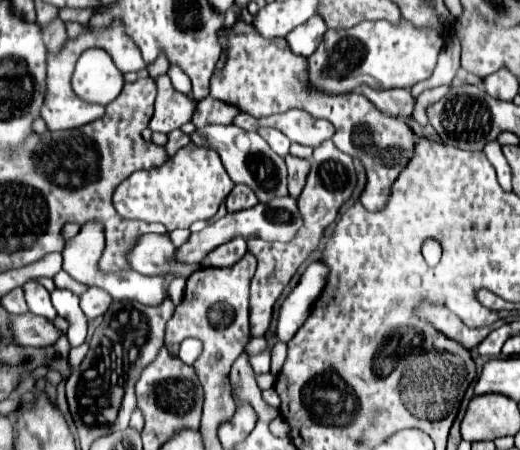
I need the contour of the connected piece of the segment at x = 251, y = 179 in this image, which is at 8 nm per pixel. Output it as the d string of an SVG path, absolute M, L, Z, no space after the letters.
M209 125L205 129L197 129L189 137L191 137L191 143L217 151L225 169L227 169L227 173L229 173L229 177L231 177L231 181L249 185L257 193L261 203L267 203L275 197L287 195L287 167L285 167L285 161L257 133L243 131L235 125Z

